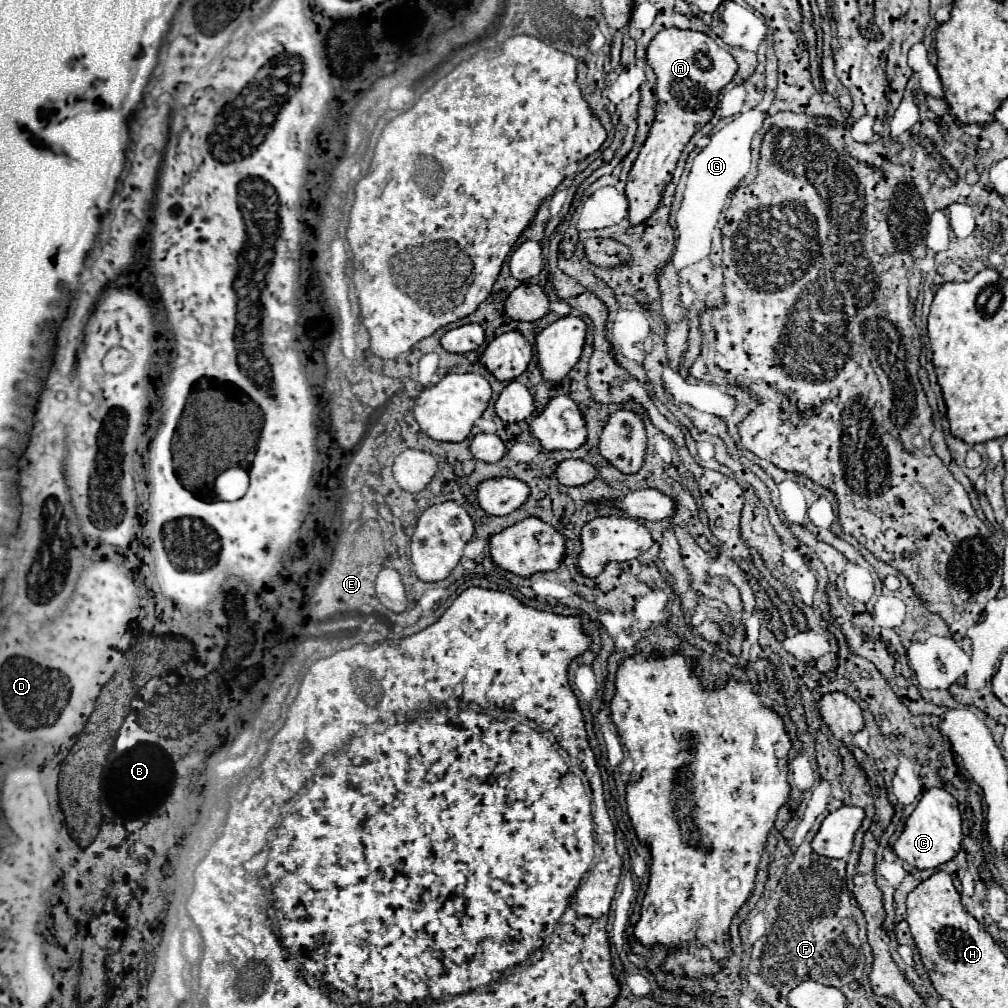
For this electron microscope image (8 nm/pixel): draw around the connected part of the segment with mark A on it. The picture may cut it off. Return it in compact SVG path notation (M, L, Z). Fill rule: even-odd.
M665 28L651 40L647 48L647 64L657 76L657 108L647 140L627 176L625 194L629 200L631 224L641 224L655 212L665 186L673 178L681 150L689 138L713 118L721 88L727 86L737 72L733 56L725 48L719 48L715 40L703 32L679 28Z

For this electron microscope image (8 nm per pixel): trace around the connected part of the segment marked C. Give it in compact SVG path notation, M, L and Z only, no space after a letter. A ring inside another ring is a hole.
M931 788L923 794L915 810L907 816L905 826L899 834L899 838L893 844L893 852L905 860L907 864L919 868L919 870L935 870L943 862L951 860L959 848L961 848L961 814L957 808L957 800L943 788Z

